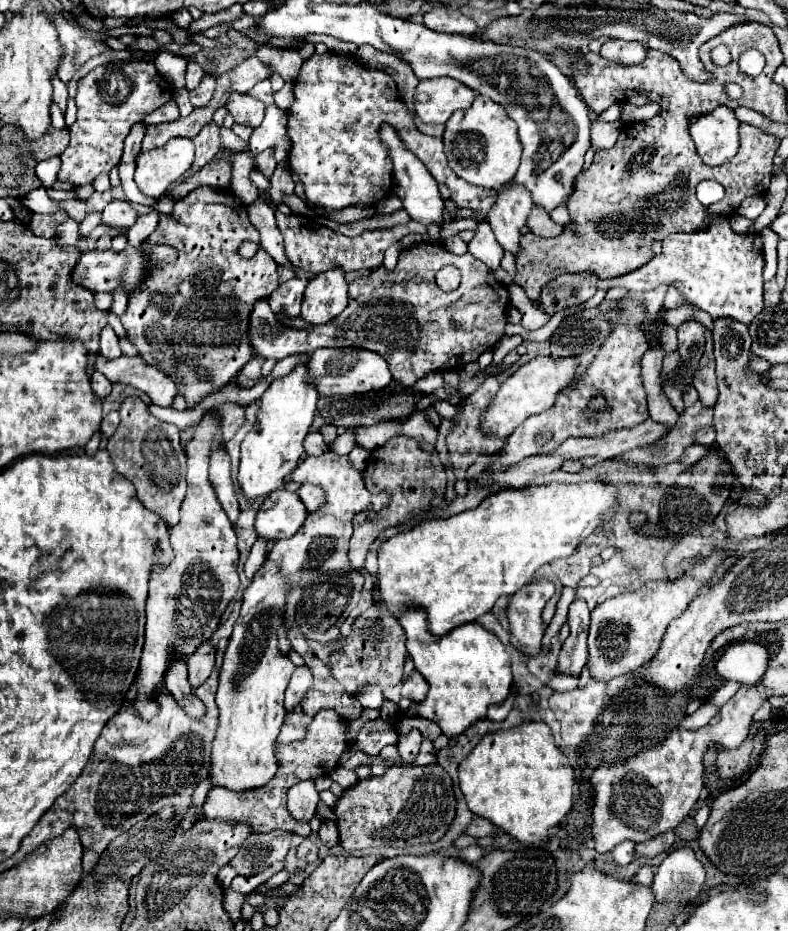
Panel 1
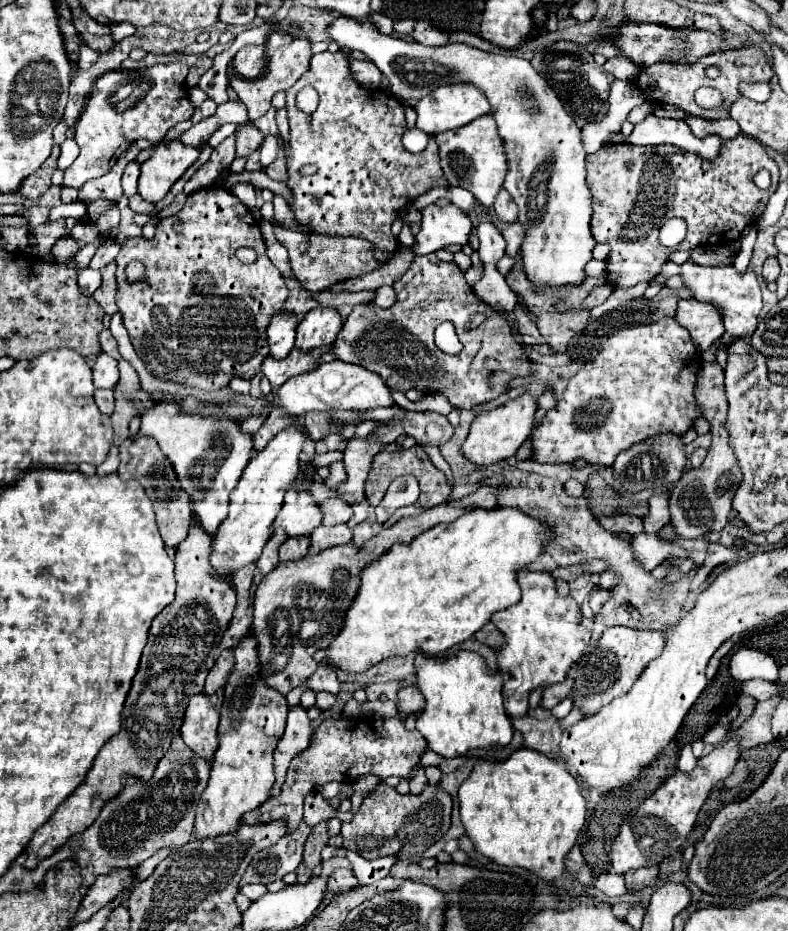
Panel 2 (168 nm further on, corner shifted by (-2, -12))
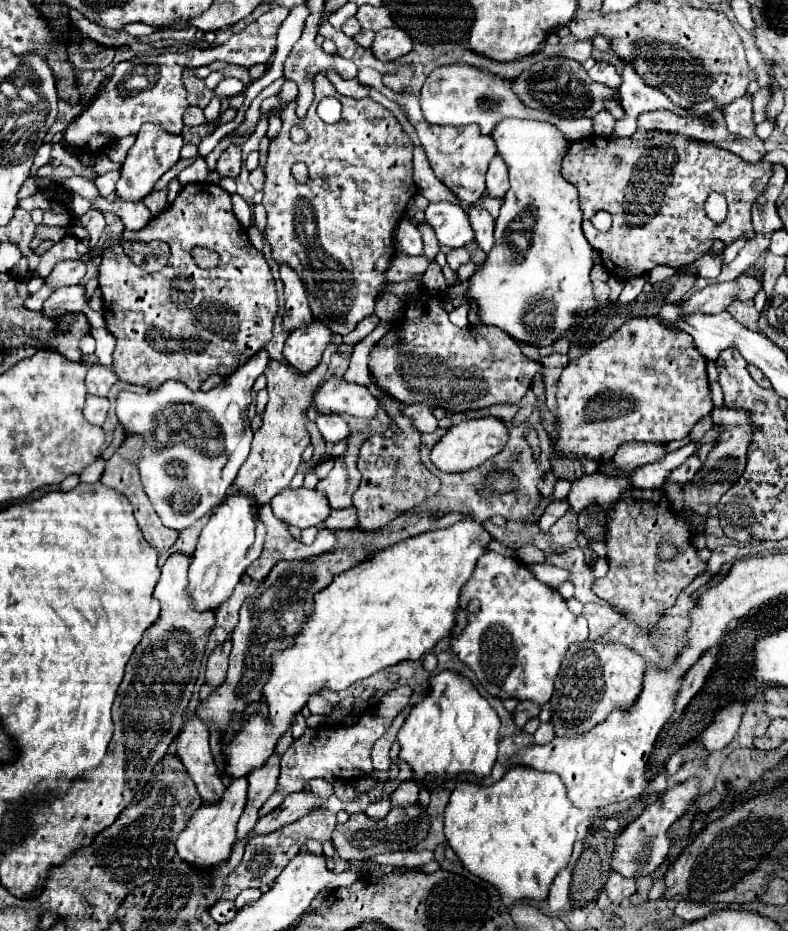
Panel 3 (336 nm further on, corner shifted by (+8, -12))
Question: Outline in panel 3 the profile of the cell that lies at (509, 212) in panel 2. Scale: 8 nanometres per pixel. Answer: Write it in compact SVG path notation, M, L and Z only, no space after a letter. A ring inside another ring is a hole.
M495 156L489 164L489 170L487 170L487 196L503 198L507 190L509 190L507 166L499 156Z

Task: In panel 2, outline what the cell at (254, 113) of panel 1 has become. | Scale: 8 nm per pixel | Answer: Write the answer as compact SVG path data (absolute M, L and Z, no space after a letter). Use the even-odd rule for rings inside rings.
M251 122L243 124L237 128L237 148L235 148L235 158L249 158L263 142L263 132L253 126Z

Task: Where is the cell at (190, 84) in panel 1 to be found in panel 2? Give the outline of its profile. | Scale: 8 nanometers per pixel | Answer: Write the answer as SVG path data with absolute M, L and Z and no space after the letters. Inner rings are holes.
M227 48L225 52L215 56L215 64L213 68L209 68L199 82L199 88L207 92L207 96L211 100L215 100L217 104L227 102L227 88L229 88L229 78L227 78L227 64L229 60L235 56L237 52L233 52L231 48Z

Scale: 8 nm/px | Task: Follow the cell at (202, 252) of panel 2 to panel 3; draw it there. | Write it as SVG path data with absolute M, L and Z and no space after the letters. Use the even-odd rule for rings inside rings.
M197 182L197 184L187 184L183 186L183 190L177 194L175 202L165 210L161 212L159 216L155 216L145 228L141 228L139 232L129 232L125 230L123 232L123 240L163 240L169 244L171 248L171 258L169 258L169 264L159 270L159 272L145 272L141 270L139 266L135 266L131 262L131 258L123 252L123 244L115 244L115 246L109 246L105 248L103 256L101 256L101 266L99 266L99 288L103 292L103 314L105 314L105 320L107 320L107 330L115 336L117 340L117 346L115 346L115 352L113 352L113 370L117 374L119 380L123 382L129 382L129 384L139 384L139 386L145 386L147 390L157 390L165 380L177 380L177 382L183 382L187 388L193 388L197 390L201 386L201 382L211 376L211 374L223 374L223 376L229 376L233 374L233 370L239 370L241 364L245 364L255 352L259 352L261 348L265 348L265 344L271 340L273 336L273 322L277 318L277 290L275 290L275 280L273 280L273 274L269 270L269 264L267 260L263 258L261 252L257 252L249 238L247 238L247 230L239 224L239 220L235 218L233 214L233 208L231 208L231 194L225 192L221 186L217 184L209 184L209 182ZM197 246L203 246L203 248L209 248L213 252L219 254L219 266L215 270L201 270L191 252L193 248Z

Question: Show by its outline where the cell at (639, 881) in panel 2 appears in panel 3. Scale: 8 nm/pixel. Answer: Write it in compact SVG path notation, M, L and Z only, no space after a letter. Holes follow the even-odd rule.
M615 872L615 874L611 874L607 878L605 890L609 894L609 900L623 902L623 900L627 900L635 892L635 880L633 878L625 878L625 876L621 876L621 874Z

